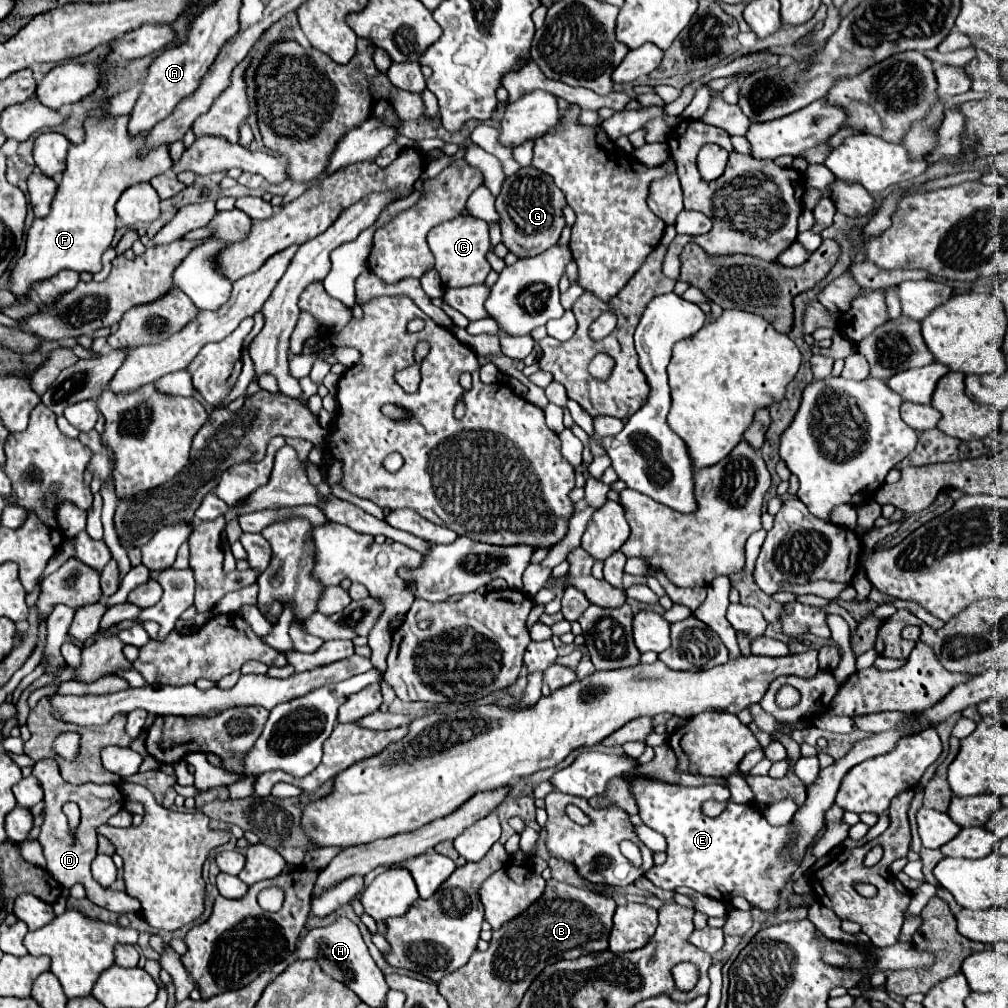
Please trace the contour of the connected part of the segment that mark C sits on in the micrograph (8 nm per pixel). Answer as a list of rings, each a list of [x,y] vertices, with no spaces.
[[[458,216],[454,220],[442,222],[438,228],[430,230],[428,234],[428,246],[436,258],[436,272],[440,274],[444,286],[448,288],[462,288],[462,286],[474,286],[482,284],[488,272],[492,270],[486,252],[490,250],[490,236],[488,236],[488,224],[472,218],[472,216]]]

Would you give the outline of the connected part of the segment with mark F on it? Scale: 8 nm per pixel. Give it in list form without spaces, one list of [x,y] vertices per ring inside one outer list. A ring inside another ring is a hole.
[[[102,114],[98,118],[88,118],[84,128],[86,128],[86,140],[82,144],[72,144],[68,150],[68,160],[66,160],[66,172],[62,174],[62,180],[58,184],[58,192],[52,202],[52,212],[46,218],[36,218],[34,224],[28,230],[26,236],[26,250],[22,258],[16,262],[14,270],[10,272],[10,292],[18,298],[18,302],[24,302],[28,298],[32,284],[42,282],[58,274],[60,270],[74,270],[74,272],[90,272],[96,274],[102,270],[102,254],[110,248],[110,242],[116,232],[116,222],[114,222],[114,204],[118,202],[120,194],[140,182],[150,182],[154,176],[164,174],[170,170],[172,160],[168,154],[168,146],[160,146],[158,150],[152,150],[146,156],[140,156],[140,148],[144,144],[144,134],[132,138],[126,130],[128,126],[128,116],[112,118],[110,114]],[[110,122],[114,122],[114,130],[110,130]]]

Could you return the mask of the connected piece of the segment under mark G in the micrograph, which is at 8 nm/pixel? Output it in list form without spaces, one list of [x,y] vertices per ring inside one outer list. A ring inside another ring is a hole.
[[[534,166],[520,168],[516,174],[506,178],[496,198],[496,210],[502,216],[500,228],[502,228],[504,246],[518,258],[538,256],[544,250],[556,246],[562,228],[566,226],[562,214],[564,206],[566,206],[564,194],[548,174],[536,170]]]

